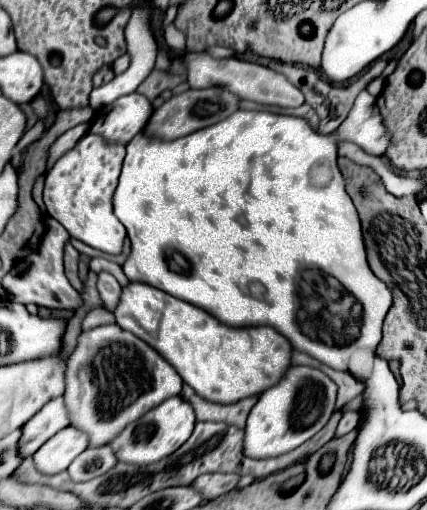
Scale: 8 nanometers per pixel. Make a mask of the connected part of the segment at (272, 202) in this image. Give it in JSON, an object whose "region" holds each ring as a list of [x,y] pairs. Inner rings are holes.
{"region":[[[236,110],[232,116],[228,116],[228,120],[220,122],[220,124],[214,124],[214,126],[208,126],[208,128],[202,128],[202,130],[198,130],[194,134],[188,134],[184,138],[178,138],[174,142],[162,142],[162,140],[156,140],[156,138],[146,138],[144,132],[140,132],[126,146],[126,158],[124,158],[122,174],[119,176],[118,188],[114,192],[114,214],[128,228],[128,238],[132,242],[132,252],[130,252],[128,260],[124,262],[124,266],[122,266],[126,278],[150,284],[150,286],[160,288],[160,290],[164,290],[164,292],[168,292],[168,294],[184,300],[184,302],[200,306],[202,310],[214,314],[214,318],[218,318],[222,324],[228,324],[228,326],[272,326],[274,330],[278,330],[282,336],[286,336],[290,340],[290,344],[292,344],[294,350],[306,352],[308,356],[320,360],[322,364],[326,364],[326,366],[330,366],[334,370],[350,368],[350,358],[352,358],[352,354],[356,350],[368,348],[368,350],[374,352],[376,346],[380,344],[380,338],[382,338],[382,320],[384,320],[384,316],[386,316],[386,312],[388,312],[388,308],[392,304],[392,294],[388,292],[386,284],[380,282],[380,280],[376,280],[376,276],[368,268],[366,252],[364,252],[364,242],[362,242],[360,220],[358,220],[358,214],[356,214],[356,208],[354,208],[350,196],[344,190],[344,178],[342,178],[342,174],[338,172],[338,166],[336,166],[336,150],[338,150],[338,144],[344,142],[344,140],[346,142],[354,142],[354,144],[358,144],[362,148],[374,148],[374,156],[382,156],[384,150],[388,148],[388,140],[390,138],[388,138],[388,132],[386,132],[386,128],[382,124],[380,112],[350,114],[332,136],[318,134],[316,130],[310,128],[310,124],[304,118],[284,116],[284,114],[272,114],[272,112],[252,112],[252,110]],[[326,160],[328,160],[328,166],[332,170],[332,180],[326,186],[320,186],[320,188],[310,186],[310,168],[314,164],[322,164]],[[306,266],[314,266],[318,270],[314,270],[314,272],[308,274]],[[294,278],[298,282],[300,308],[298,308],[298,300],[296,300]],[[308,336],[318,338],[318,340],[312,340]]]}

